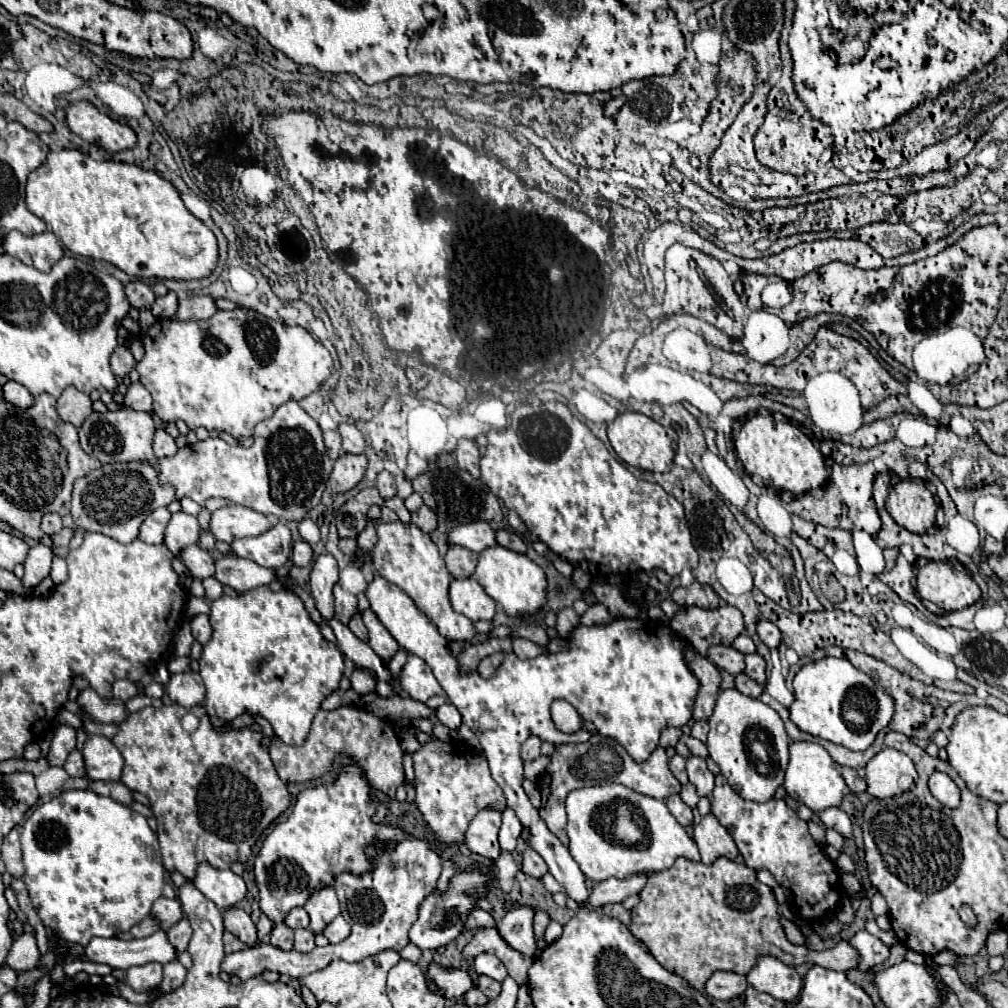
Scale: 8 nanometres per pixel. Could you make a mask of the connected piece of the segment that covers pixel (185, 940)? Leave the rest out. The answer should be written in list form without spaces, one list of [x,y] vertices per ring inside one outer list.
[[[183,918],[179,924],[175,924],[169,932],[167,932],[167,938],[171,942],[171,946],[179,952],[185,952],[187,950],[187,944],[189,944],[189,938],[191,938],[191,926],[189,922]]]

